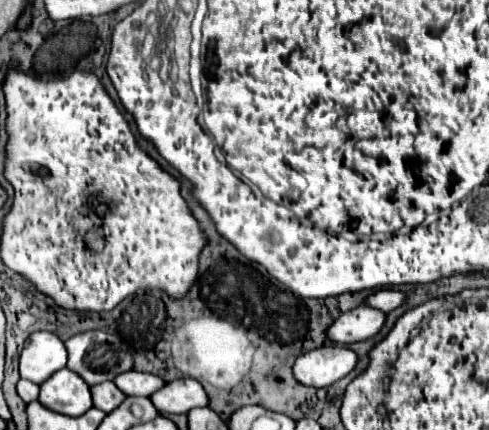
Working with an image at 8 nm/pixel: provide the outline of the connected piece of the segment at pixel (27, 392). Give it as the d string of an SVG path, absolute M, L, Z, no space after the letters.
M20 380L18 382L18 386L16 386L16 390L18 390L18 396L28 404L28 402L34 402L36 398L38 398L38 392L40 392L40 388L34 384L34 382L30 382L30 380Z

